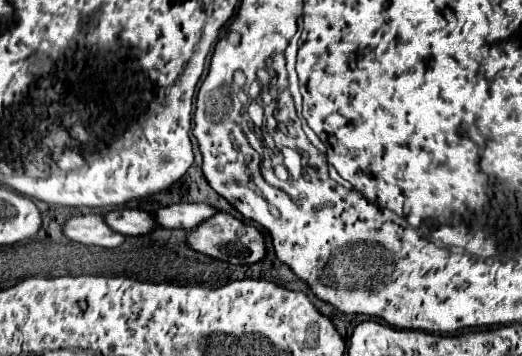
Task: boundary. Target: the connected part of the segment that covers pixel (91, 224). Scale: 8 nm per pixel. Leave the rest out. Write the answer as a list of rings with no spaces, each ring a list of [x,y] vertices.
[[[100,214],[70,216],[64,222],[62,232],[66,238],[70,238],[74,242],[90,244],[90,246],[102,246],[102,248],[116,248],[124,242],[124,236],[110,230]]]

